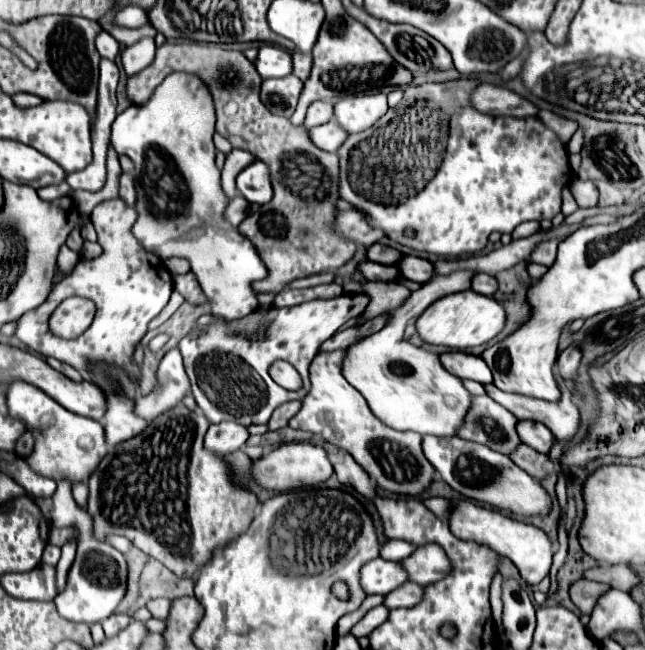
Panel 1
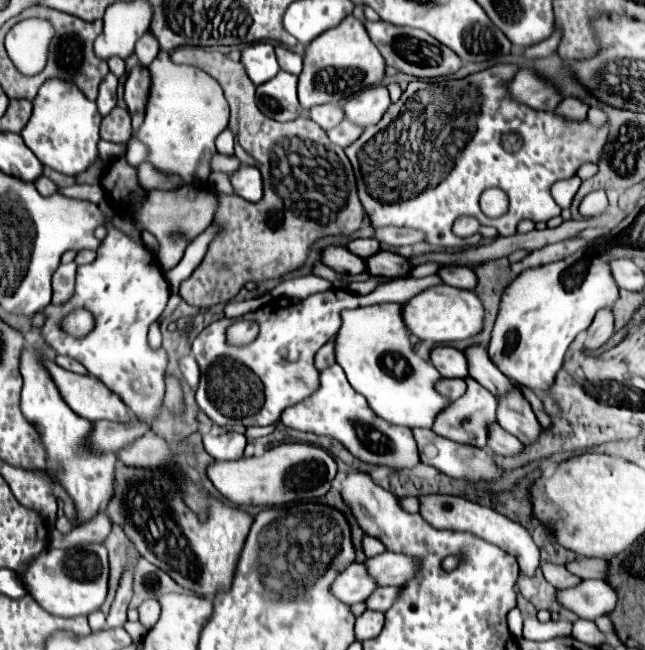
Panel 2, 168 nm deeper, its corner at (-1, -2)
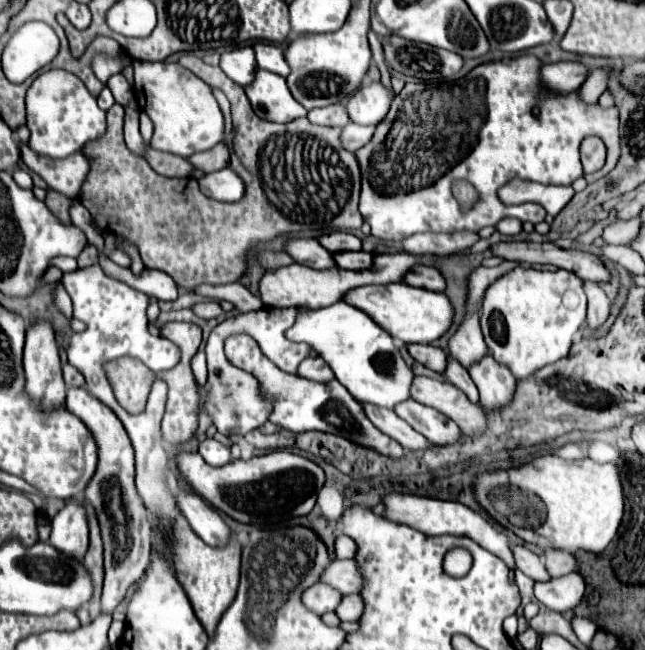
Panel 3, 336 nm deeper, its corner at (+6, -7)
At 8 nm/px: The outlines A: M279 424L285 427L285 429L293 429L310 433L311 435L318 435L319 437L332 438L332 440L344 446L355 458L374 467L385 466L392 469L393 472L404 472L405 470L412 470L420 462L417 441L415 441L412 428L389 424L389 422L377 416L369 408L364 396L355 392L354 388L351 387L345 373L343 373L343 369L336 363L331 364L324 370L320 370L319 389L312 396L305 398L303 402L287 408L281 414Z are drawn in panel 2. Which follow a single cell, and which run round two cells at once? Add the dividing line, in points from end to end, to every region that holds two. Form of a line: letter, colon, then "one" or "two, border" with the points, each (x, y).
A: one

